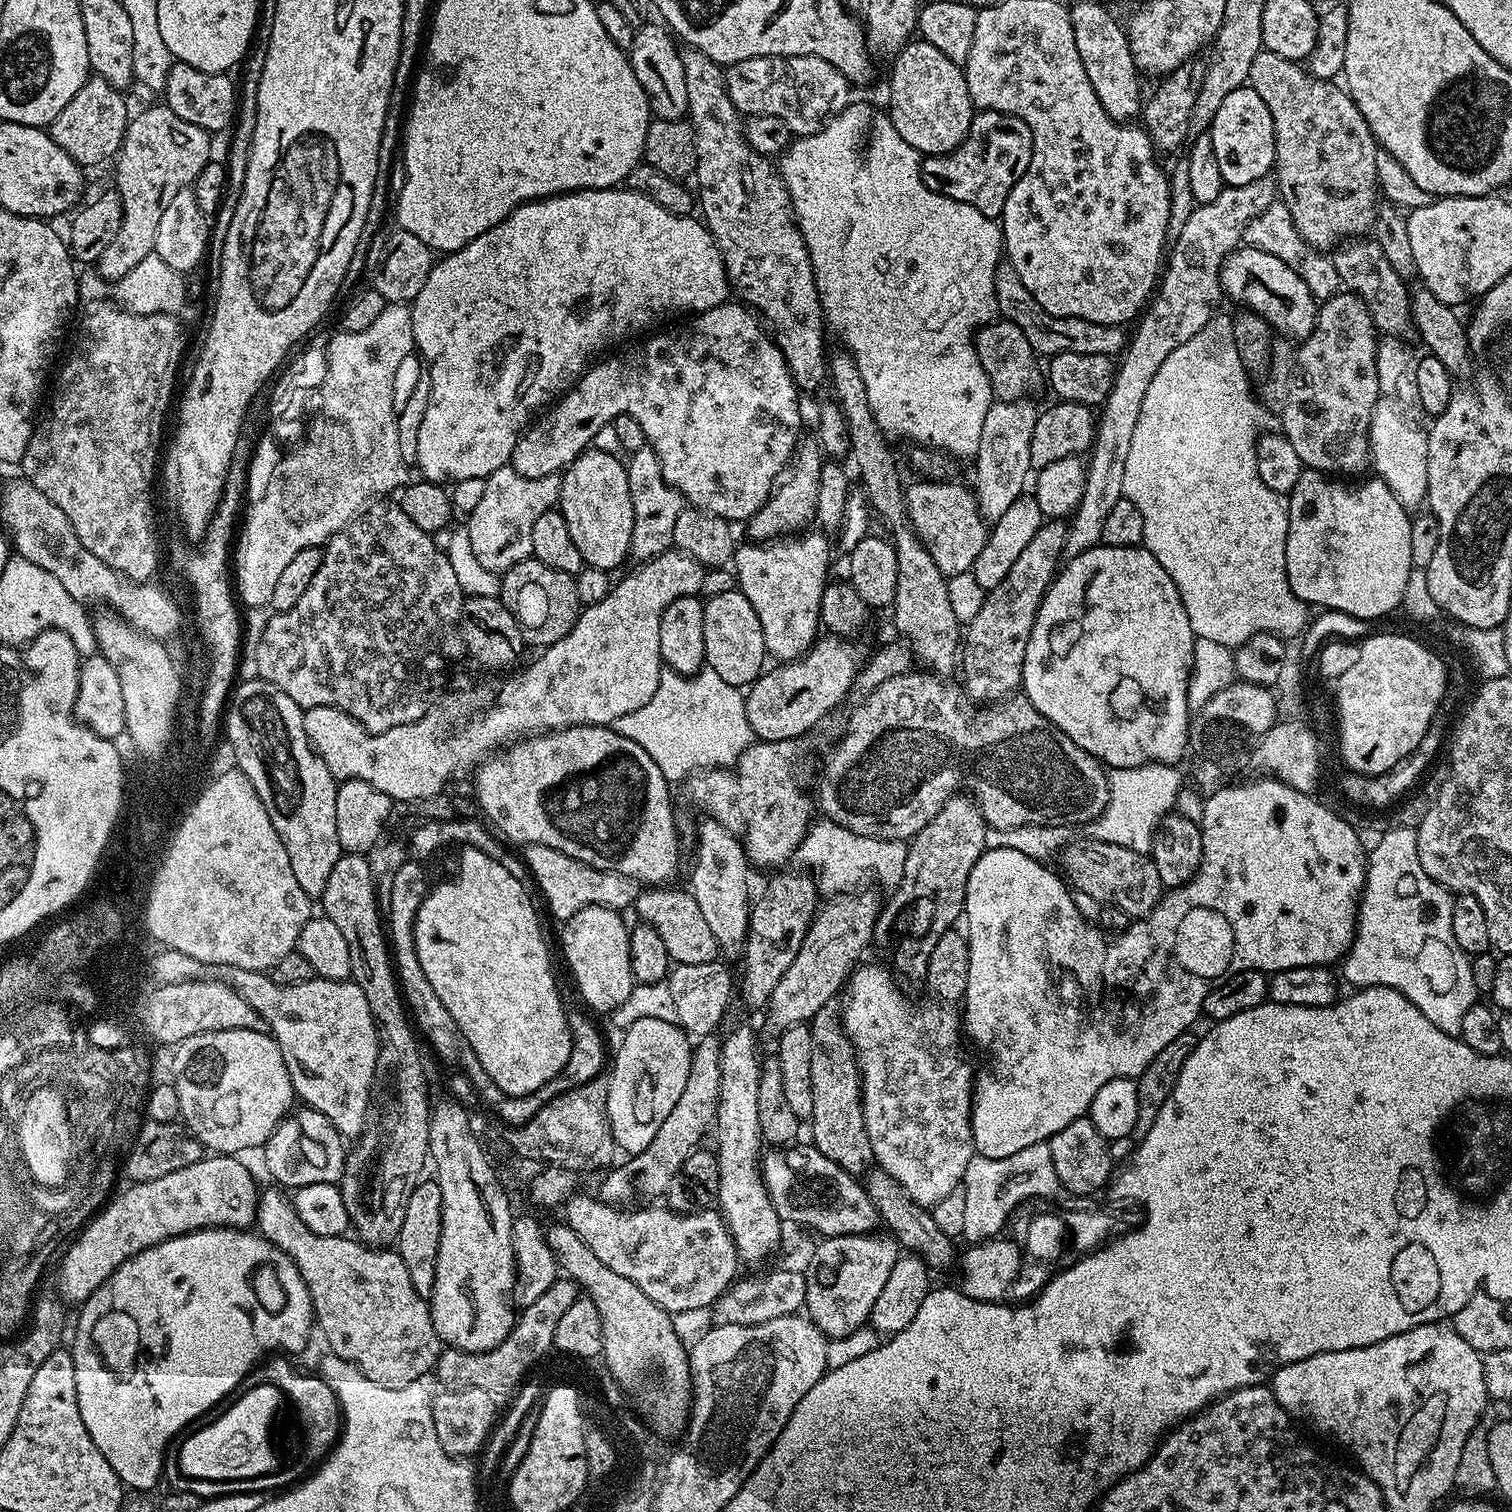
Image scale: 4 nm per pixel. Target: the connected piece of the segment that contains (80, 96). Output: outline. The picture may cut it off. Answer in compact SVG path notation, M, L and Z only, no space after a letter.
M89 75L82 90L78 90L78 94L66 102L62 114L47 125L46 131L59 148L74 158L76 164L89 166L100 164L103 160L111 161L119 152L128 129L126 104L125 93L121 89L110 86L110 82L101 76Z

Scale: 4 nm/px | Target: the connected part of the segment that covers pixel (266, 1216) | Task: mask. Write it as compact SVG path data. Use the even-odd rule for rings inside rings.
M265 1187L260 1194L258 1231L298 1266L311 1295L319 1331L321 1328L329 1346L327 1349L344 1361L357 1364L368 1378L386 1389L404 1389L419 1383L422 1376L429 1375L435 1369L442 1351L442 1341L434 1330L429 1303L414 1290L400 1254L390 1248L366 1245L347 1235L314 1234L306 1222L298 1218L298 1210L292 1205L292 1196L279 1187L271 1187Z

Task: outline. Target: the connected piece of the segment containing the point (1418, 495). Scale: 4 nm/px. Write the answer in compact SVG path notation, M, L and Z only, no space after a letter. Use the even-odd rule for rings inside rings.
M1377 403L1372 412L1371 428L1368 431L1369 453L1372 468L1377 477L1390 486L1390 490L1407 508L1414 508L1425 501L1428 493L1428 438L1427 433L1418 429L1407 417L1395 407L1385 403Z

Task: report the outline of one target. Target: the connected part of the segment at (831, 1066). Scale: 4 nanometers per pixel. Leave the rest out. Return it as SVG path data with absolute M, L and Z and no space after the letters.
M835 1003L822 1006L810 1021L810 1086L814 1090L811 1143L826 1154L832 1164L842 1166L842 1170L852 1176L863 1177L873 1158L860 1094L860 1064L854 1046L844 1032L841 1009Z

